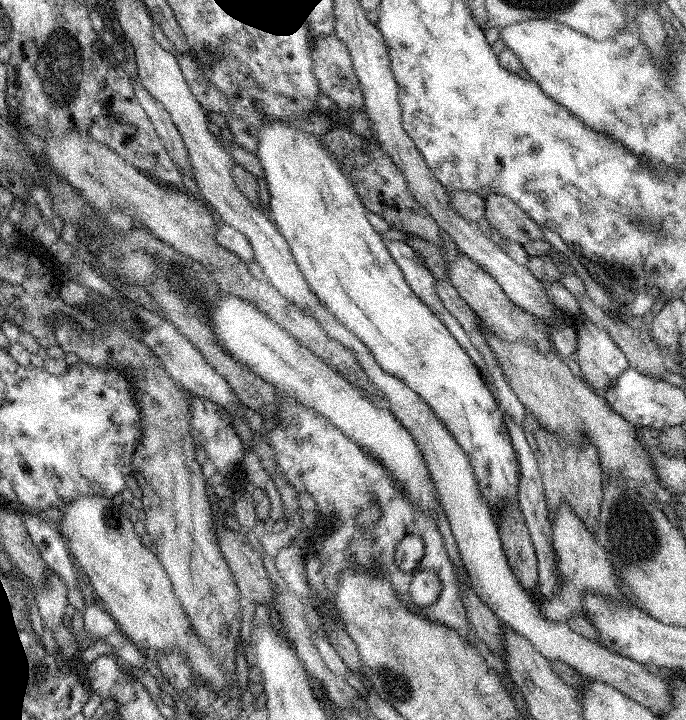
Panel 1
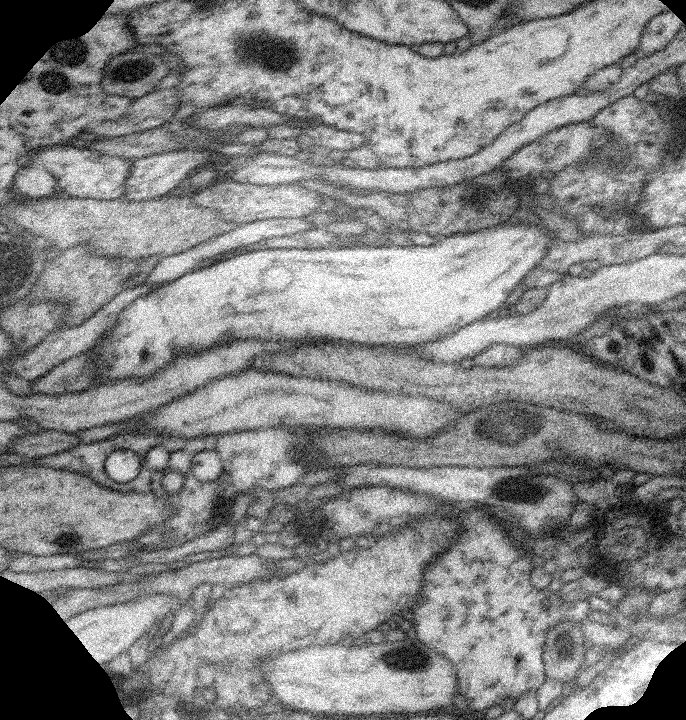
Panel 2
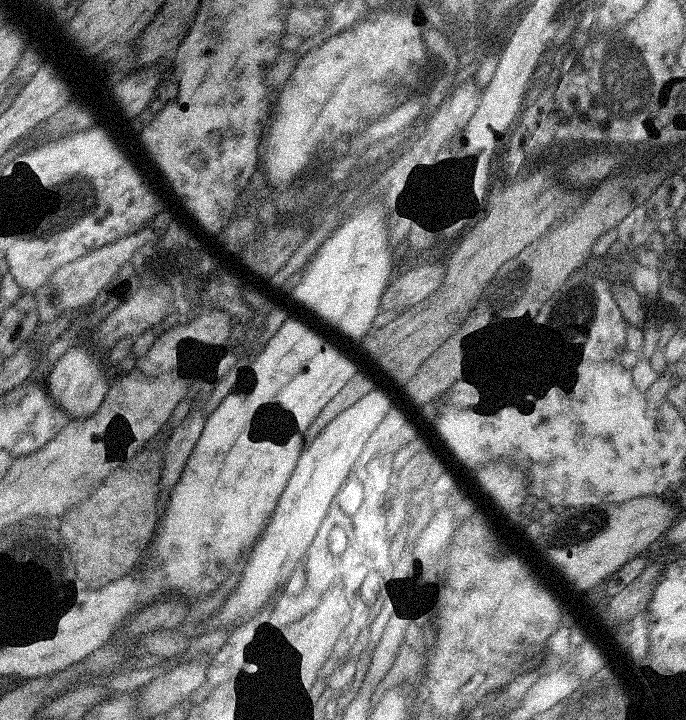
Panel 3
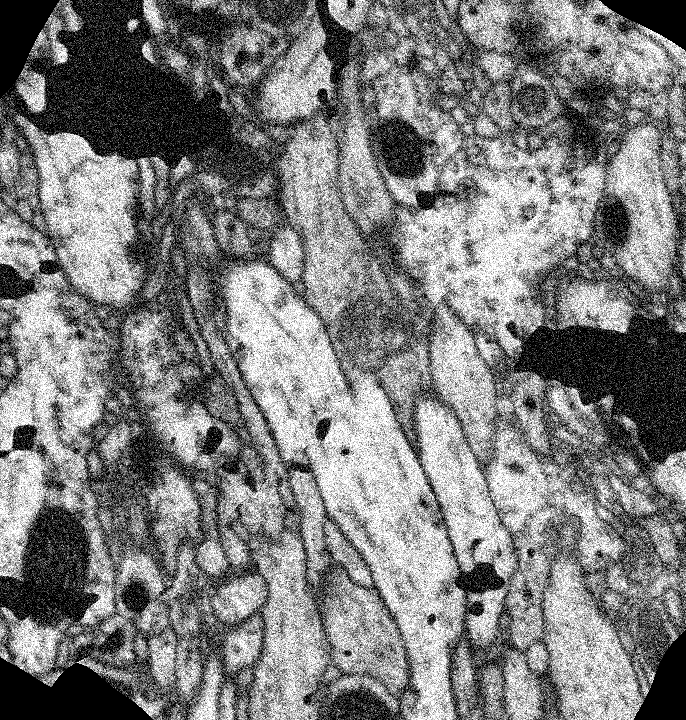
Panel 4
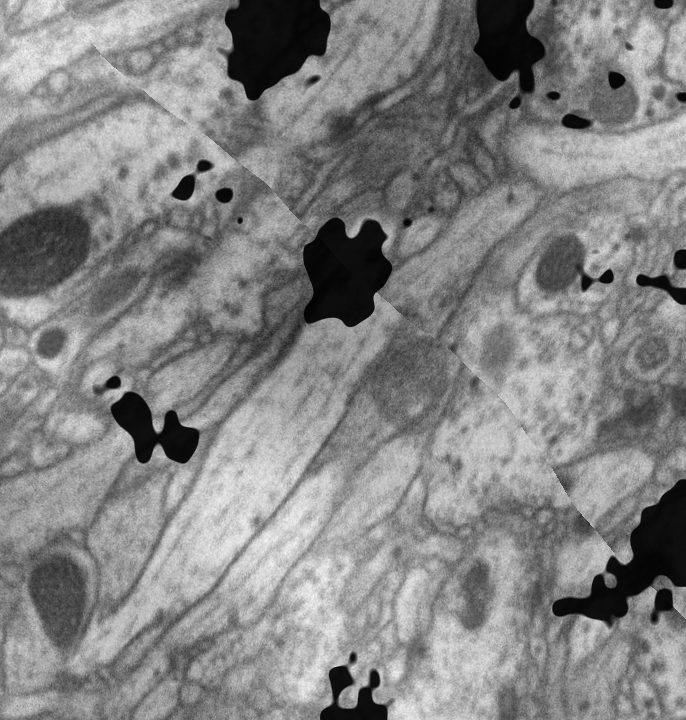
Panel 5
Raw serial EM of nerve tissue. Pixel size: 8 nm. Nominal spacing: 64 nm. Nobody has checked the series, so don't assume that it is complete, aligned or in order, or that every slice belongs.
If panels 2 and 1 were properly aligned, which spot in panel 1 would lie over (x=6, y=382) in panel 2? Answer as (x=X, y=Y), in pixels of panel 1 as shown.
(x=558, y=619)

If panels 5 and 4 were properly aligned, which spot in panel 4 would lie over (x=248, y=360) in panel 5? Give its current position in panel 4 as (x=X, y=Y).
(x=262, y=467)

